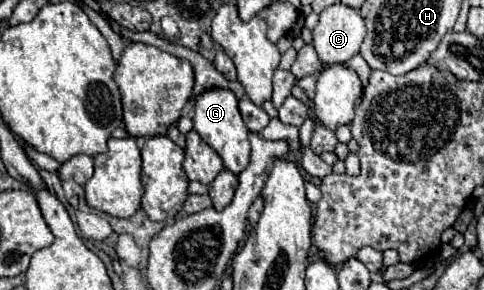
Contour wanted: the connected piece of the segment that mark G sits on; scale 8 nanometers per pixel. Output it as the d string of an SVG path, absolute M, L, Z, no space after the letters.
M210 87L202 91L194 101L194 129L198 135L214 149L224 161L224 167L232 173L240 173L246 169L250 161L250 143L248 143L248 127L242 121L242 115L238 111L238 99L230 89L222 87Z

